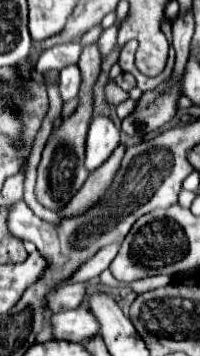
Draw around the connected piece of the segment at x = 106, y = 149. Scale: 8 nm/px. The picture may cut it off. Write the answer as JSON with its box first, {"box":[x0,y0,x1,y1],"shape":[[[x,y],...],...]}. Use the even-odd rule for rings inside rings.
{"box":[84,117,120,173],"shape":[[[94,117],[90,121],[88,139],[86,139],[86,159],[84,167],[88,173],[96,171],[118,147],[120,129],[108,117]]]}

